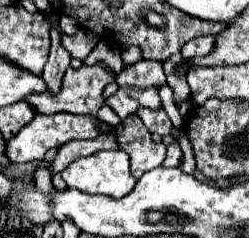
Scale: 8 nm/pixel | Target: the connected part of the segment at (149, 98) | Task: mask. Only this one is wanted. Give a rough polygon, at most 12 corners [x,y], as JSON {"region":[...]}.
{"region":[[120,87],[106,101],[122,121],[162,109],[156,89]]}

